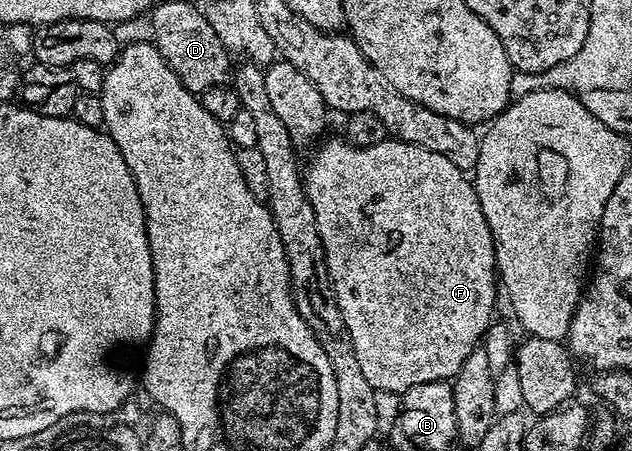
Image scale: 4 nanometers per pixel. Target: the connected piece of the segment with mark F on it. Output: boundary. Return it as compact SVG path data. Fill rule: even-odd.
M346 138L326 140L324 139L314 149L315 157L308 164L306 161L303 185L313 206L313 214L317 218L317 234L325 250L325 262L329 270L333 294L337 298L341 318L345 318L345 330L349 330L349 338L353 342L353 354L357 354L361 374L365 374L369 386L373 386L376 392L396 394L408 392L413 386L421 386L421 382L450 381L457 374L457 370L461 370L461 362L465 362L465 358L469 358L469 354L480 347L496 315L495 239L489 230L489 222L485 222L485 214L481 210L481 202L477 198L474 183L469 179L468 173L453 166L453 162L445 158L445 154L425 150L425 146L406 144L404 140L394 138L388 138L377 146L364 148L353 146Z

